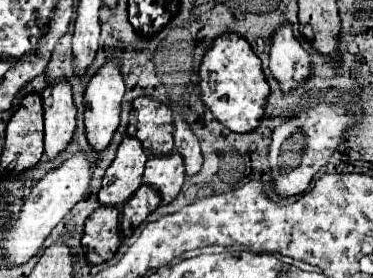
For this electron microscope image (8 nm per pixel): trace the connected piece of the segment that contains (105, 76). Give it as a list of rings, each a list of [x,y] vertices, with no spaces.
[[[111,57],[105,61],[105,65],[99,69],[99,73],[95,73],[83,93],[83,103],[85,103],[85,127],[87,127],[87,139],[89,143],[101,151],[109,145],[117,125],[119,125],[119,111],[121,111],[121,99],[125,95],[125,85],[123,85],[123,77],[119,73],[121,63]]]

